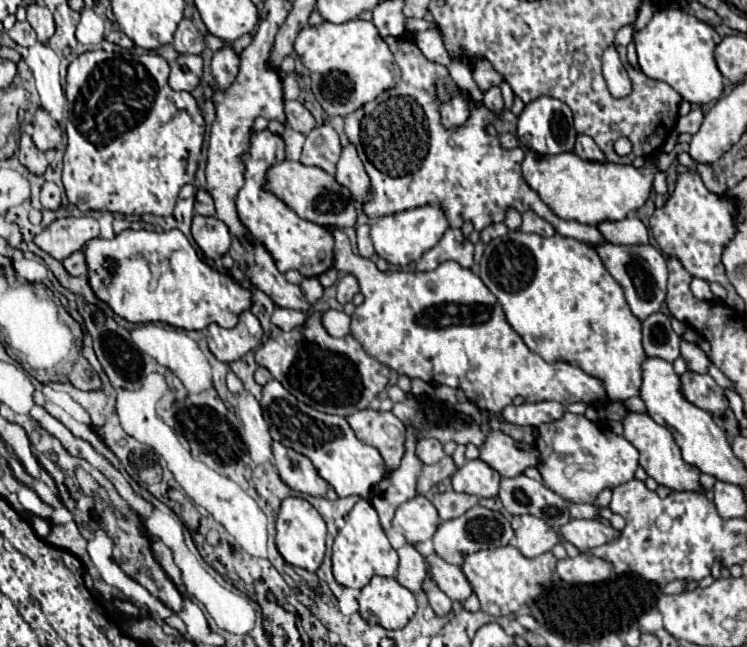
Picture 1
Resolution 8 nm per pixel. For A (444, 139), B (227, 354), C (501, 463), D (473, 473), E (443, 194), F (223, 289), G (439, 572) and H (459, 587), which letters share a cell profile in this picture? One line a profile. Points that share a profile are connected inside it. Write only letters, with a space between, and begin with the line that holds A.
A E
B
C
D
F
G H

